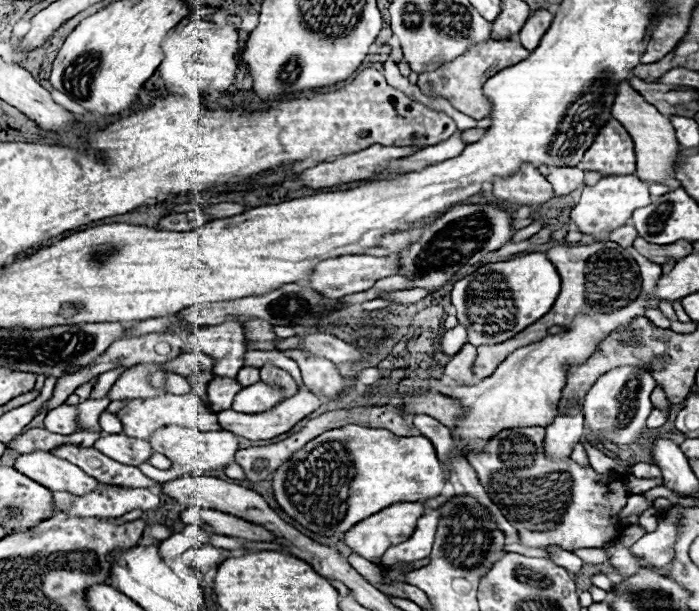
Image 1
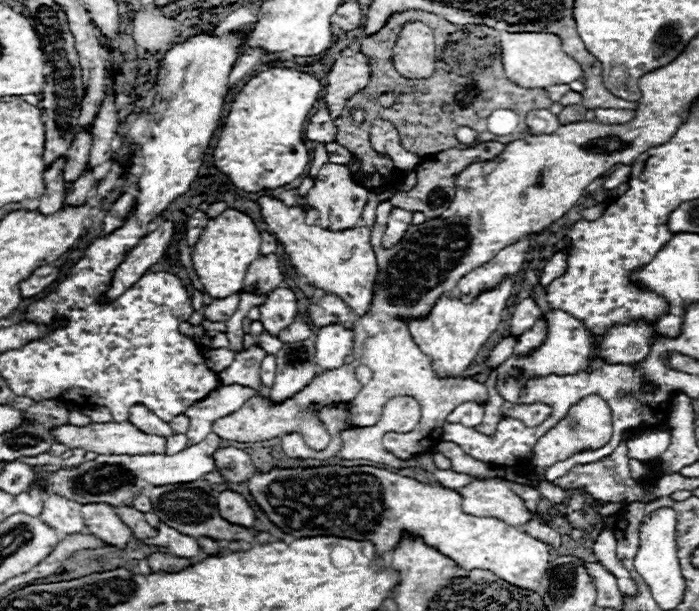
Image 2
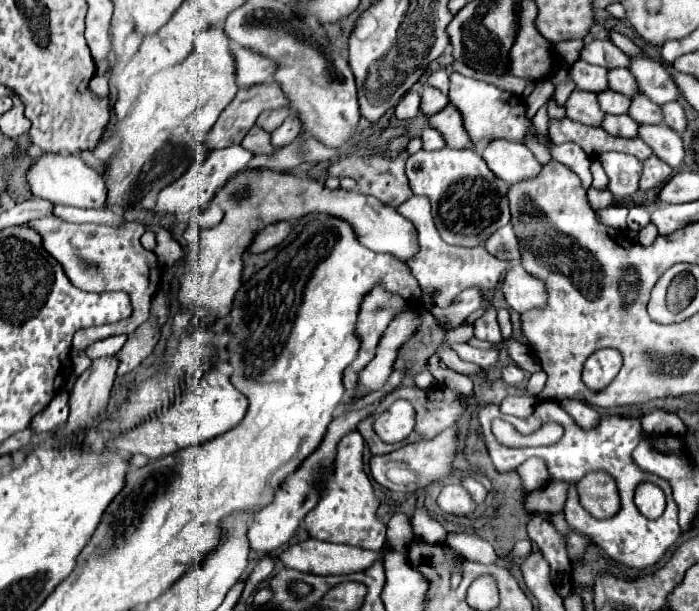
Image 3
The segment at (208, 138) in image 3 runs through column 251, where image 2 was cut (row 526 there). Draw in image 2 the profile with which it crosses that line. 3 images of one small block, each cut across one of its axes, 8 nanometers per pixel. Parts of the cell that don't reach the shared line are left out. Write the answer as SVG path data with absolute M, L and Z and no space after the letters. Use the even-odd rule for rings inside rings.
M84 504L82 516L90 534L110 546L126 548L126 544L132 540L132 530L120 520L110 504Z

